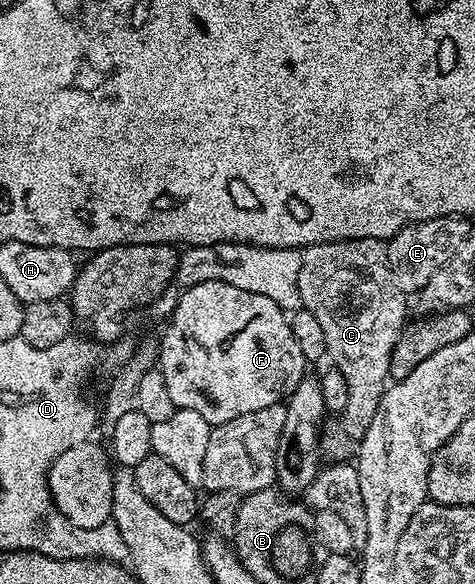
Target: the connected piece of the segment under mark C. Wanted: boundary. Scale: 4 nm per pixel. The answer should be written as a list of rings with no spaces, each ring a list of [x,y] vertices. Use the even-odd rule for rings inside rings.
[[[359,238],[308,245],[301,252],[299,294],[301,308],[315,314],[319,326],[323,329],[323,338],[327,338],[327,356],[332,367],[338,368],[343,378],[347,378],[349,401],[343,413],[344,430],[351,438],[360,438],[365,435],[367,426],[371,426],[371,418],[375,418],[375,410],[379,410],[379,402],[390,383],[391,350],[401,337],[407,323],[405,317],[407,296],[399,290],[393,277],[386,241]]]

